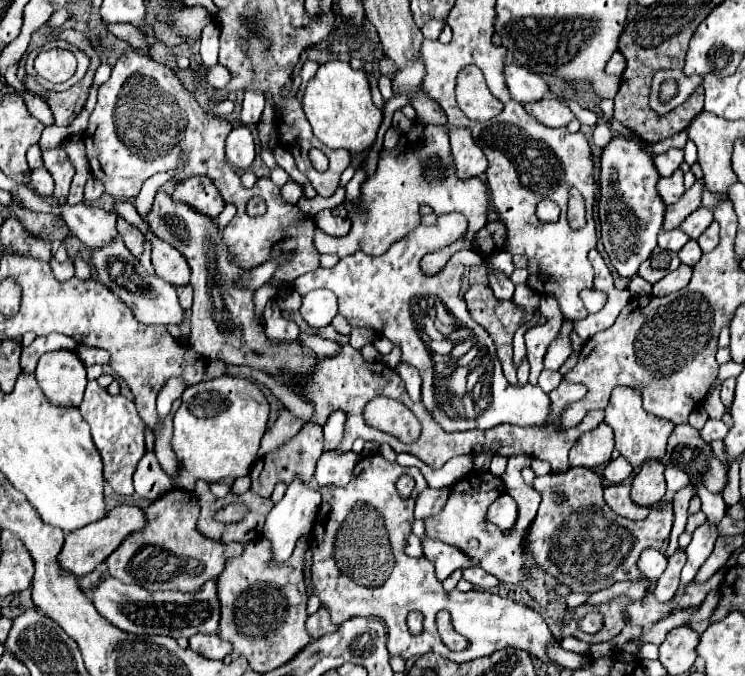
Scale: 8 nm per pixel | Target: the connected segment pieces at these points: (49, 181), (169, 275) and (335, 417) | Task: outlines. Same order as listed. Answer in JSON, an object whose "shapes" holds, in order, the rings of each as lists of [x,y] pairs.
{"shapes":[[[[44,167],[32,169],[30,187],[32,187],[38,195],[50,195],[50,193],[54,191],[54,179],[52,179],[52,175],[50,175]]],[[[150,235],[152,241],[152,265],[160,279],[172,283],[174,287],[186,285],[190,281],[190,267],[184,261],[182,253],[176,253],[172,245],[160,241],[156,235]]],[[[336,411],[328,417],[328,423],[324,425],[324,451],[338,449],[342,431],[344,431],[344,423],[346,423],[346,415],[342,411]]]]}

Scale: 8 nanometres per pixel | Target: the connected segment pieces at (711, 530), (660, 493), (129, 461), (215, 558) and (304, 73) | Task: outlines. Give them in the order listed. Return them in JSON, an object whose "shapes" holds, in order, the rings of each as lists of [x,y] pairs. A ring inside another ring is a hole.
{"shapes":[[[[704,523],[704,525],[700,525],[694,531],[694,539],[686,547],[688,561],[686,561],[684,569],[682,569],[682,581],[680,581],[680,589],[678,591],[684,591],[684,587],[688,585],[688,581],[692,581],[696,577],[698,569],[702,567],[702,563],[712,553],[716,537],[718,537],[718,529],[716,529],[716,525],[710,525],[710,523]]],[[[648,461],[632,479],[632,501],[642,507],[652,507],[662,501],[666,493],[664,465],[660,461]]],[[[88,381],[84,399],[80,403],[80,413],[84,421],[92,427],[92,439],[96,443],[96,449],[102,455],[104,461],[104,479],[112,485],[112,489],[120,495],[132,495],[132,475],[136,471],[138,461],[146,453],[144,447],[144,423],[140,421],[140,415],[136,411],[134,401],[126,399],[124,395],[108,395],[106,389],[102,389],[96,381]]],[[[174,489],[164,497],[148,505],[148,523],[144,529],[128,535],[120,547],[104,561],[110,569],[110,575],[124,581],[140,585],[148,591],[196,591],[208,579],[218,577],[224,571],[224,565],[230,557],[242,553],[242,543],[220,543],[208,539],[196,531],[198,509],[194,493]],[[176,573],[176,575],[174,575]]],[[[307,61],[301,71],[300,71],[300,76],[302,78],[302,84],[299,87],[299,90],[297,92],[296,98],[300,103],[302,103],[302,97],[304,95],[304,89],[306,89],[306,85],[308,84],[308,81],[314,77],[318,70],[319,64],[315,61]]]]}

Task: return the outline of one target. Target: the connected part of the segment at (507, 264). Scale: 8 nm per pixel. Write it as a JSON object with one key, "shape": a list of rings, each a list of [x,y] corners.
{"shape":[[[498,251],[498,253],[494,253],[486,265],[488,265],[488,267],[492,267],[494,271],[508,273],[508,277],[510,277],[510,275],[512,275],[512,271],[514,271],[512,255],[510,255],[510,253],[506,253],[506,251]]]}

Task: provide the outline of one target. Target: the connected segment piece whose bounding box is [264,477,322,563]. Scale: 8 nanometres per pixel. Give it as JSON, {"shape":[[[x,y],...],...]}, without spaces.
{"shape":[[[298,477],[288,485],[284,499],[274,505],[274,509],[268,513],[266,525],[264,525],[264,537],[268,541],[272,541],[272,559],[274,561],[280,561],[280,563],[286,561],[292,555],[296,541],[302,535],[308,535],[312,531],[320,501],[322,501],[320,491],[310,487],[310,485],[306,485],[306,483],[302,483]]]}

